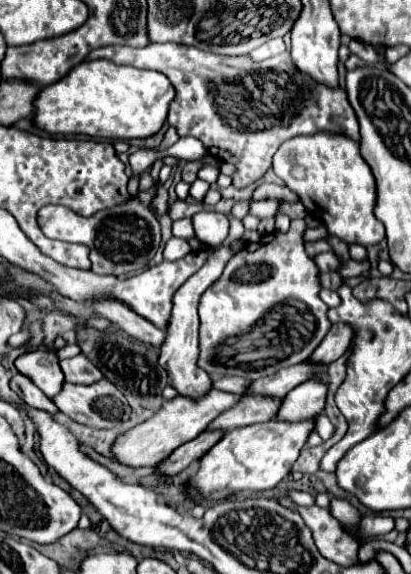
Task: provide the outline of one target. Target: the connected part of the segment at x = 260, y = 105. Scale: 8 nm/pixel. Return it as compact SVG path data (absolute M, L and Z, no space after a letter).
M165 42L165 44L147 44L143 48L131 46L103 46L95 48L87 54L87 60L105 58L115 64L129 64L135 68L149 68L163 72L171 84L175 84L177 96L171 104L169 124L177 128L179 136L195 136L199 138L213 158L235 164L237 172L233 176L233 186L245 188L261 178L271 168L271 158L277 148L299 134L315 134L321 130L329 132L345 132L349 138L359 140L359 122L355 120L355 112L347 100L347 94L341 86L331 88L327 84L315 82L311 76L299 72L289 58L289 54L281 54L277 58L269 58L263 62L253 62L249 56L217 56L211 52L203 52L195 46Z

